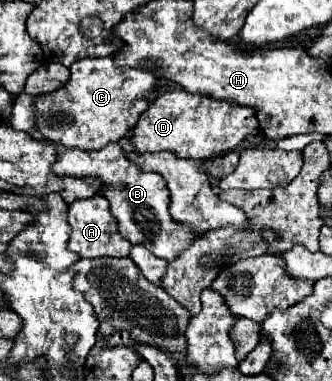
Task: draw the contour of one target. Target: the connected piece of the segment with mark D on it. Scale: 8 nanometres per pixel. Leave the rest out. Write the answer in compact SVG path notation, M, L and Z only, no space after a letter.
M175 90L159 96L141 114L137 126L133 128L131 146L137 154L169 150L179 158L205 160L235 150L253 132L257 132L257 120L251 108L239 108L237 104L219 104L219 100L211 100L207 96Z

